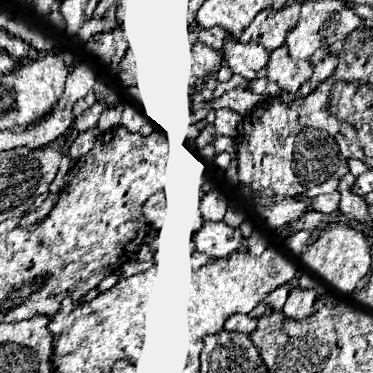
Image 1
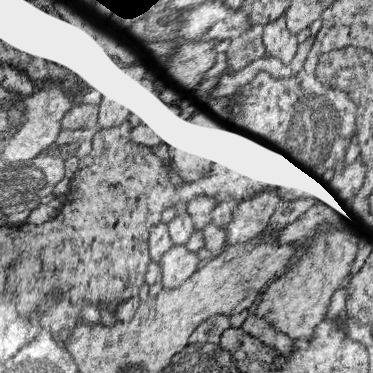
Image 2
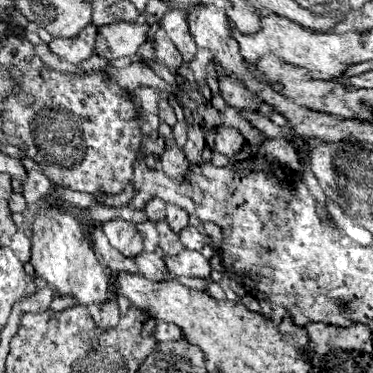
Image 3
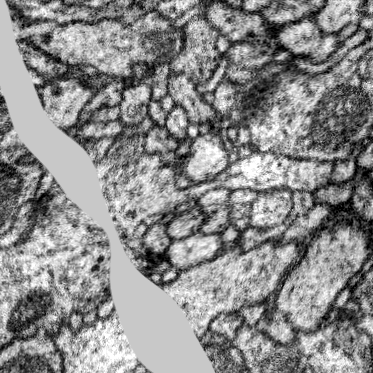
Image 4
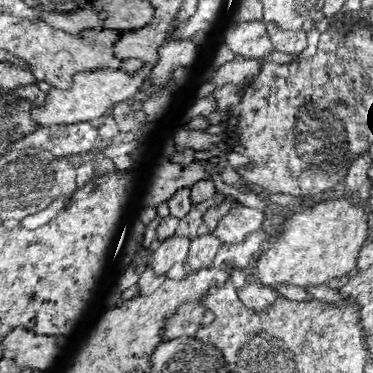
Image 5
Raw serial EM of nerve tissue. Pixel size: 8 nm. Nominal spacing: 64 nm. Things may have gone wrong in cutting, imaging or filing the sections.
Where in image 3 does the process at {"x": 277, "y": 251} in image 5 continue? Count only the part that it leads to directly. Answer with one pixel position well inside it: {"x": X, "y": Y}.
{"x": 61, "y": 255}

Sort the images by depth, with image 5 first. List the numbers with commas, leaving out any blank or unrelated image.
5, 3, 1, 4, 2

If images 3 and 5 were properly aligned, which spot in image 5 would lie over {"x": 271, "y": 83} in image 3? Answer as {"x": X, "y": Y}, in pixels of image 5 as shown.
{"x": 111, "y": 100}

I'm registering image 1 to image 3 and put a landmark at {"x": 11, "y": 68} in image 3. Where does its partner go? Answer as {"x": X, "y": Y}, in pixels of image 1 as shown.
{"x": 356, "y": 89}

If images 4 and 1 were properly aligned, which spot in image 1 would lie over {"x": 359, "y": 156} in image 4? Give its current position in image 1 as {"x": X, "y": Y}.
{"x": 344, "y": 188}

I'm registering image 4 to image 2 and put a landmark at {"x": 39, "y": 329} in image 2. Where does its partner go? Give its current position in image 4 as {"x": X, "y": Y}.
{"x": 30, "y": 325}

